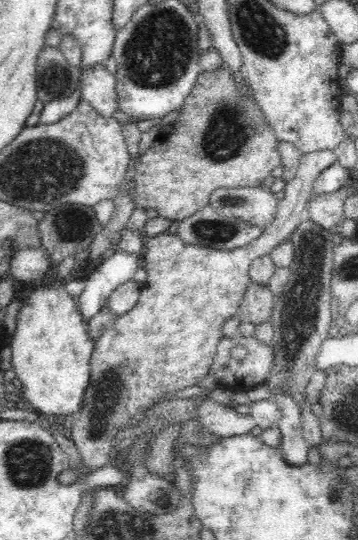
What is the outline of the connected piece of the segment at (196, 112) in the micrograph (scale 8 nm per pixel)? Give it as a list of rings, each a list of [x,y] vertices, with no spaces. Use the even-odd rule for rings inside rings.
[[[224,63],[218,70],[204,70],[186,96],[176,120],[164,127],[150,148],[139,157],[135,165],[134,177],[135,207],[142,209],[150,207],[156,209],[159,217],[180,222],[202,207],[208,206],[212,191],[216,189],[240,186],[261,187],[272,170],[281,165],[279,142],[268,123],[265,123],[264,112],[256,103],[248,81],[244,89],[237,91],[232,72]]]

